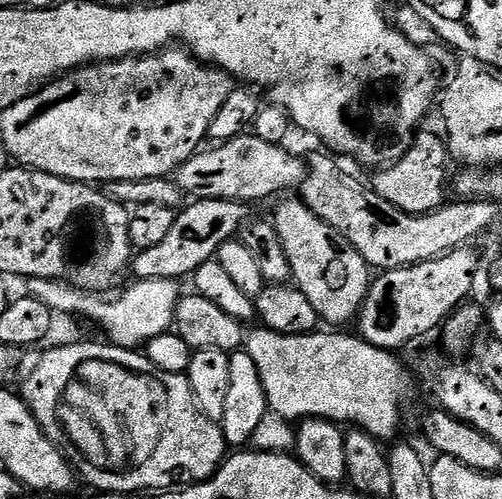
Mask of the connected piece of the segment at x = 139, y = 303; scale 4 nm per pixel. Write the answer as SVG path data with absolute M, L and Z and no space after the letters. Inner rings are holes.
M34 279L29 282L28 295L44 303L44 307L51 309L55 315L62 316L63 313L66 317L87 317L92 324L99 325L110 336L107 337L109 344L118 345L121 349L137 350L158 336L171 332L174 313L178 309L180 300L180 292L178 293L180 285L178 281L168 279L135 280L133 284L130 286L127 284L121 292L114 295L119 297L111 296L107 299L102 295L87 293L85 289L77 289L75 285L69 285L66 281ZM110 299L111 301L106 301Z

